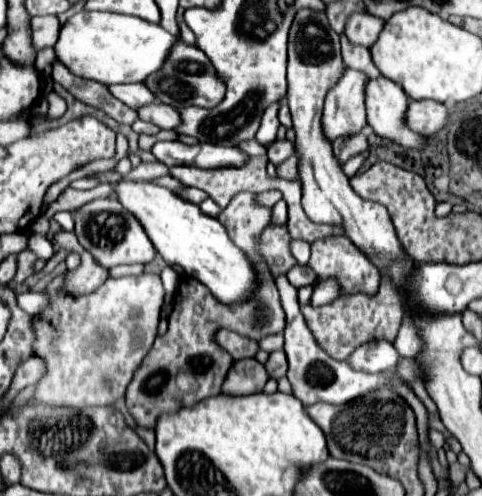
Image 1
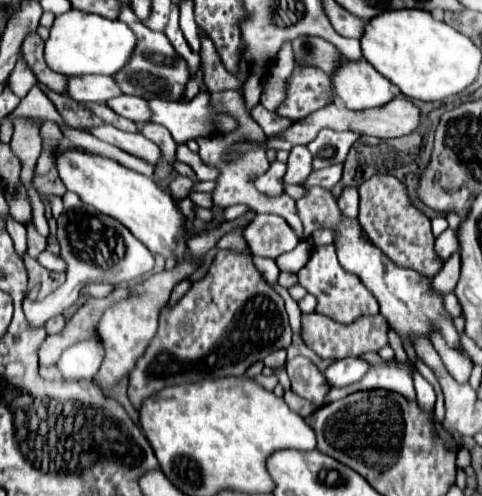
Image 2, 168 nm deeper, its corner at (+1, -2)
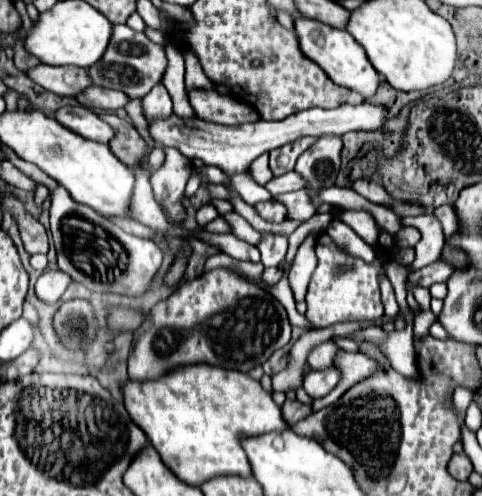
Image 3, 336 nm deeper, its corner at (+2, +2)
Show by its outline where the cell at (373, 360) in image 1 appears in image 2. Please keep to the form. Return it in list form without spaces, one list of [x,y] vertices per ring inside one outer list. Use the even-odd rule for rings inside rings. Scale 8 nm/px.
[[[342,358],[342,360],[334,360],[326,370],[324,376],[326,380],[330,380],[330,388],[342,388],[348,386],[352,382],[358,382],[366,372],[368,372],[368,362],[364,362],[362,358]]]

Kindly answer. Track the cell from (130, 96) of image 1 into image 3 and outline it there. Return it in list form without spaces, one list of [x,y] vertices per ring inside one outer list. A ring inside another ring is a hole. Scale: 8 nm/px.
[[[37,66],[27,72],[27,76],[43,86],[49,92],[55,92],[59,96],[75,98],[77,94],[85,92],[89,86],[93,86],[93,80],[89,76],[87,68],[77,66]]]

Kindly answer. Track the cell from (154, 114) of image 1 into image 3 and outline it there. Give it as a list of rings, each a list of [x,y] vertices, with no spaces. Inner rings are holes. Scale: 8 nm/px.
[[[93,86],[93,88],[89,88],[89,92],[85,92],[85,96],[77,96],[77,100],[79,100],[79,104],[83,104],[87,108],[119,110],[119,108],[125,108],[131,98],[125,96],[125,92]]]

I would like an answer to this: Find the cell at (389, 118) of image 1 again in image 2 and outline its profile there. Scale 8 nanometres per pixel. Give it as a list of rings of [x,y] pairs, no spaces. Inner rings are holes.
[[[342,58],[342,68],[334,72],[334,92],[350,110],[384,106],[396,96],[390,80],[378,74],[366,60]]]

